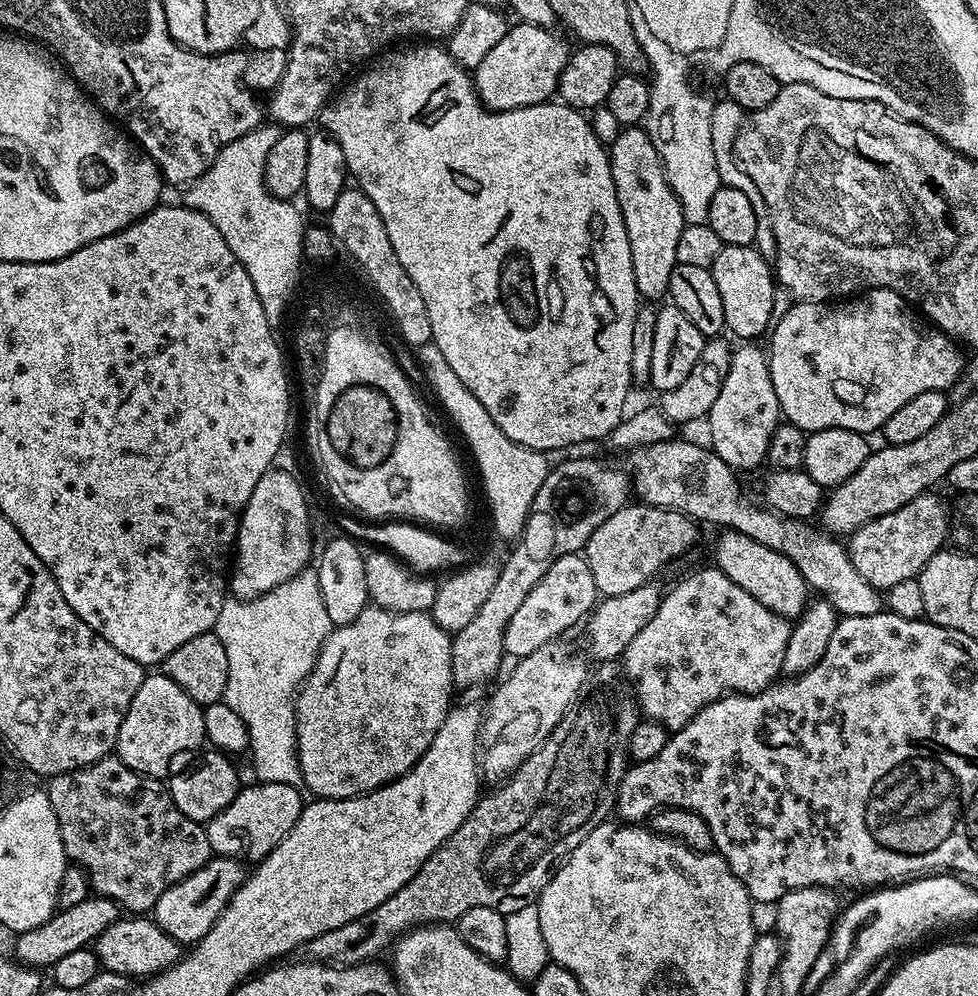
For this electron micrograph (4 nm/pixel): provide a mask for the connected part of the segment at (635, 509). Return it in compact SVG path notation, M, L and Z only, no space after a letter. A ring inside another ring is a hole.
M643 502L625 503L590 534L582 552L594 574L597 593L621 596L642 587L663 564L680 556L696 540L697 521L672 508L659 508Z

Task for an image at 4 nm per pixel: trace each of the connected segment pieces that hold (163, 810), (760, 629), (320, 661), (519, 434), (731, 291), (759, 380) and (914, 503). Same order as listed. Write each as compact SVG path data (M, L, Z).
M109 754L85 768L53 776L47 784L46 791L58 818L65 857L75 867L83 868L91 891L97 897L112 900L125 913L151 913L166 889L182 882L213 859L205 825L186 818L186 814L174 806L167 783L155 776L143 776L115 755Z
M709 566L709 568L702 569L701 572L690 573L681 584L673 586L672 593L670 593L669 596L667 593L667 595L661 599L656 613L646 622L646 626L642 626L642 628L634 634L632 640L629 641L627 647L624 649L622 655L624 672L632 679L633 689L631 688L631 691L634 693L634 700L638 705L639 711L643 713L649 721L660 724L661 727L667 730L685 728L706 706L710 706L716 700L723 699L724 696L751 694L753 692L761 692L764 688L769 687L769 685L781 675L782 654L786 654L786 642L790 638L791 633L792 629L789 621L785 620L783 616L766 610L766 606L762 606L762 602L758 602L758 598L746 594L746 590L742 590L742 586L730 582L728 575L720 571L719 568Z
M369 606L362 610L362 614L358 614L358 618L354 618L354 622L341 628L333 627L318 654L314 670L296 697L296 752L300 755L300 769L304 775L303 787L309 788L313 797L322 800L345 800L351 796L365 796L375 788L381 788L391 780L405 776L422 758L438 734L442 722L448 717L448 690L452 690L453 686L452 636L437 627L427 612L387 612L385 608Z
M417 43L413 52L385 55L380 58L385 60L377 59L368 66L373 68L365 67L352 85L349 83L321 108L319 127L342 146L345 169L356 175L355 183L360 191L374 202L386 226L386 234L390 234L390 246L394 246L398 262L402 262L402 270L406 270L410 282L418 286L422 302L426 302L426 314L430 314L432 343L442 350L446 362L450 362L454 374L462 378L466 390L486 406L486 414L498 422L498 430L502 430L510 442L545 454L553 454L559 448L572 448L575 444L588 444L603 436L604 439L611 437L612 431L625 419L628 387L634 384L630 354L638 297L630 258L630 238L626 238L626 222L614 190L609 149L600 145L595 130L584 117L587 115L563 102L531 104L509 112L488 111L479 102L473 77L443 47L435 48L432 44L435 43Z
M726 244L711 266L718 295L722 297L724 327L729 333L732 331L740 342L755 341L755 336L762 335L764 331L765 335L774 320L778 284L774 279L773 265L764 261L758 249L751 244Z
M742 344L733 351L732 362L718 399L706 417L711 449L736 472L752 470L765 463L770 441L782 418L780 403L769 374L767 355L756 346Z
M931 496L914 498L906 506L874 518L847 537L848 558L871 588L887 590L898 586L898 582L917 579L929 558L941 549L941 543L946 540L946 512Z

